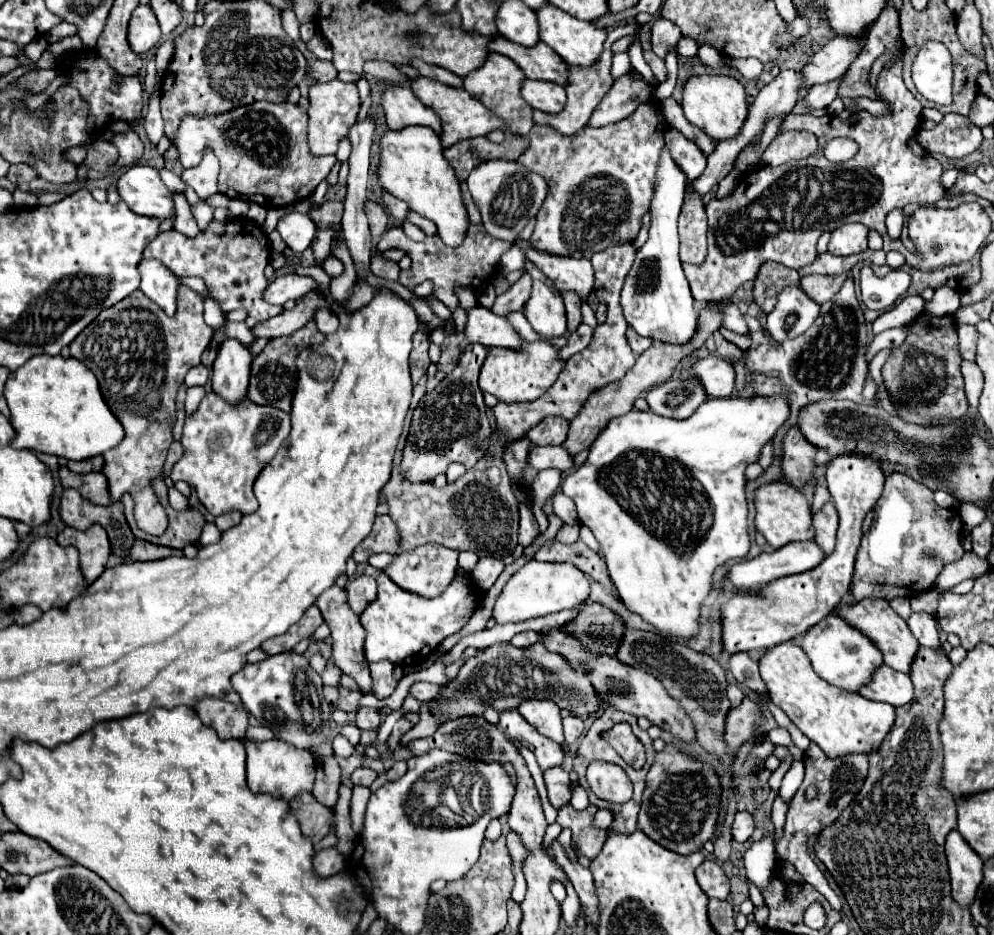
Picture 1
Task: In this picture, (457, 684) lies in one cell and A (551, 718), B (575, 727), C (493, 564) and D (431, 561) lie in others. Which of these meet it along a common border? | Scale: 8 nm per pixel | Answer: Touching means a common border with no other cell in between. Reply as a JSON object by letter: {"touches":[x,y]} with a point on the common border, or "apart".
{"A":{"touches":[540,699]},"B":{"touches":[578,716]},"C":"apart","D":"apart"}

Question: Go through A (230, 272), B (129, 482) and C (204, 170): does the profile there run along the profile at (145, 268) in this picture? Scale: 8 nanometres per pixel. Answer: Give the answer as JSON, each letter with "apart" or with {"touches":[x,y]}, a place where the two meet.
{"A":{"touches":[162,264]},"B":{"touches":[160,306]},"C":"apart"}

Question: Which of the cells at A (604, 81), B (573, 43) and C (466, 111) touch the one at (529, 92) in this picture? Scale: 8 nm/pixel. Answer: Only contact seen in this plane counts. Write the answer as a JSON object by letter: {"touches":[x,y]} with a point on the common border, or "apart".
{"A":{"touches":[553,112]},"B":"apart","C":"apart"}

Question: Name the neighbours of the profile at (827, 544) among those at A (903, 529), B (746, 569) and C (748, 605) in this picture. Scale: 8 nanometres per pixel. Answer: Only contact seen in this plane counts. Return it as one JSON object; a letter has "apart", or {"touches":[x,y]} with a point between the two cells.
{"A":"apart","B":{"touches":[819,547]},"C":{"touches":[837,526]}}

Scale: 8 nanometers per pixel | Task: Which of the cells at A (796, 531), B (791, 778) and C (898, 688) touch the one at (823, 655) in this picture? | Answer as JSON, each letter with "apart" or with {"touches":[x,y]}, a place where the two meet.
{"A":"apart","B":"apart","C":{"touches":[869,677]}}

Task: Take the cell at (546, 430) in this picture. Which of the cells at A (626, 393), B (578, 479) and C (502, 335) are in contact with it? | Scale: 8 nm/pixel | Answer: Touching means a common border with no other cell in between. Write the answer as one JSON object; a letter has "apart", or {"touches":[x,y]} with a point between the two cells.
{"A":{"touches":[567,433]},"B":"apart","C":"apart"}

